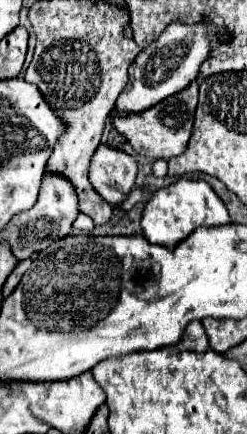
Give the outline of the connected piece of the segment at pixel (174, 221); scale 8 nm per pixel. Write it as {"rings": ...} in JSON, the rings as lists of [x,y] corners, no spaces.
{"rings":[[[180,178],[178,182],[160,188],[146,202],[140,220],[144,236],[152,244],[164,244],[170,248],[174,248],[178,242],[182,242],[190,232],[194,232],[200,226],[224,226],[224,224],[230,224],[230,216],[218,194],[210,188],[208,182],[188,178]]]}

